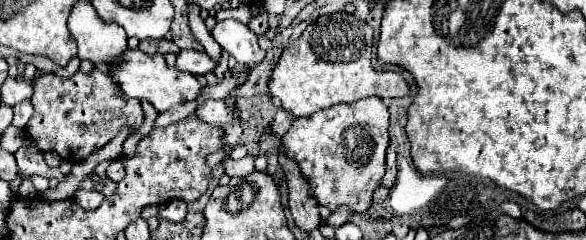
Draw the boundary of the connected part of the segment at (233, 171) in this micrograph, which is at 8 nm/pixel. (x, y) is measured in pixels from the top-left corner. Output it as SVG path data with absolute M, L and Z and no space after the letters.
M225 155L225 159L221 161L221 165L223 165L223 169L225 169L225 173L229 175L229 177L247 177L249 173L253 173L255 169L253 169L253 155L245 155L243 159L239 159L239 161L235 161L235 159L231 159L229 155Z

